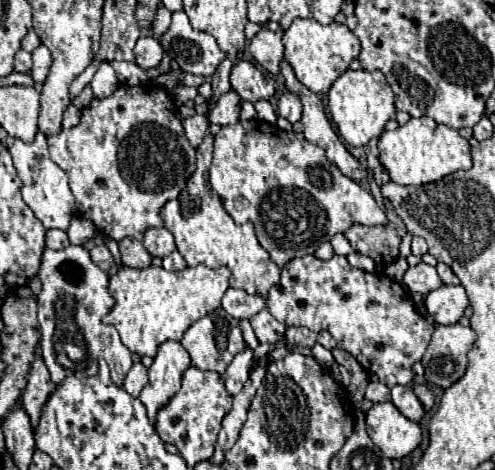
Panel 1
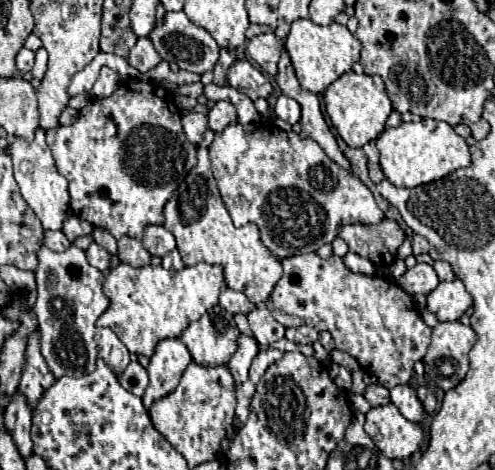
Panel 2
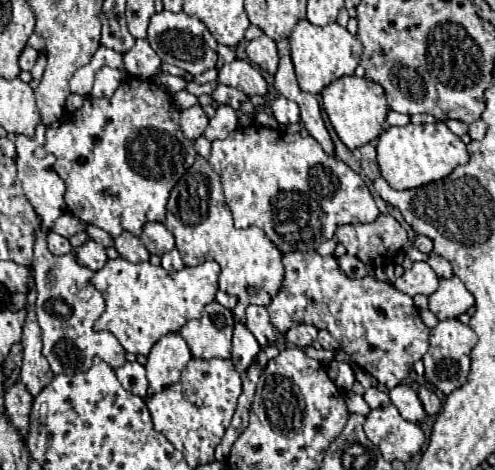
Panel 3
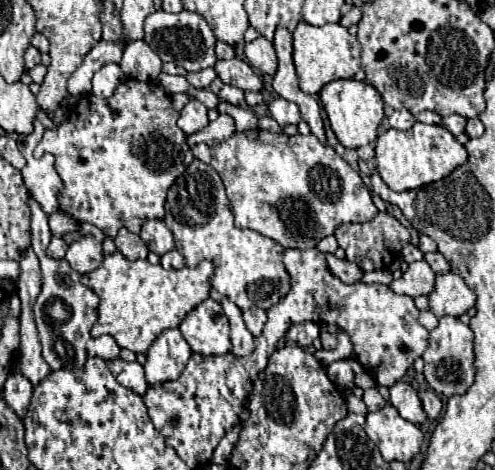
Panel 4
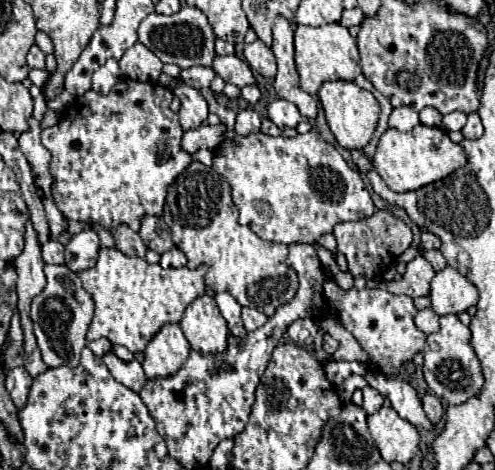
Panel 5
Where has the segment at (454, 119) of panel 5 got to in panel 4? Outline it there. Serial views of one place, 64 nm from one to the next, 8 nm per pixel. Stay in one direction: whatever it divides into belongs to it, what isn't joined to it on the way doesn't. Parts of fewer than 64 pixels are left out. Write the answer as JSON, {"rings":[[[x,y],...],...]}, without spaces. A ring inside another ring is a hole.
{"rings":[[[452,114],[452,116],[442,118],[442,126],[444,126],[446,130],[450,130],[454,136],[458,136],[458,134],[462,134],[464,128],[466,128],[466,118],[462,118],[462,116],[458,116],[458,114]]]}

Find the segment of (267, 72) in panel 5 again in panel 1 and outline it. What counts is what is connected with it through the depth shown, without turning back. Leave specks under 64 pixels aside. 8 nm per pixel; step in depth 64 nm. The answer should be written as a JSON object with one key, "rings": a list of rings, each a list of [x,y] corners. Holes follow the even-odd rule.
{"rings":[[[262,28],[250,42],[250,54],[266,72],[278,74],[280,72],[280,60],[284,54],[280,34],[276,34],[268,28]]]}

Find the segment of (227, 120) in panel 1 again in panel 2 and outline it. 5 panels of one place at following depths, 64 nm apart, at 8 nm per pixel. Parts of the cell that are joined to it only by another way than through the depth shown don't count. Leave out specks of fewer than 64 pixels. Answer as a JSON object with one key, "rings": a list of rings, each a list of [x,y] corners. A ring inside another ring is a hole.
{"rings":[[[218,100],[208,110],[208,126],[214,132],[222,132],[228,124],[236,122],[236,106],[228,100]]]}

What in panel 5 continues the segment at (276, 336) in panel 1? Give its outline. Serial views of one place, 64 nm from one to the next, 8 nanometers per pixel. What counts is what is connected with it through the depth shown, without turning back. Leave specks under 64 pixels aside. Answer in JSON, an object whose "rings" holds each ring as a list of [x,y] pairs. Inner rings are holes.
{"rings":[[[242,308],[242,320],[244,320],[246,330],[250,332],[250,330],[256,330],[256,328],[264,326],[266,320],[268,320],[268,316],[264,312],[256,310],[256,308]]]}

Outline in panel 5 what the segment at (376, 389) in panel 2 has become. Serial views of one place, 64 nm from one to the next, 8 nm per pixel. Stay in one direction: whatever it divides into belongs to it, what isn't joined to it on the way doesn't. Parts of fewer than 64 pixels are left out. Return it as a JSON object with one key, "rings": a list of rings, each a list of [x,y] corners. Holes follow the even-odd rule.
{"rings":[[[366,386],[362,392],[364,392],[364,404],[362,404],[362,408],[366,410],[366,414],[374,414],[374,412],[378,412],[378,410],[382,408],[382,404],[384,404],[382,394],[380,394],[378,390],[370,388],[370,386]]]}

